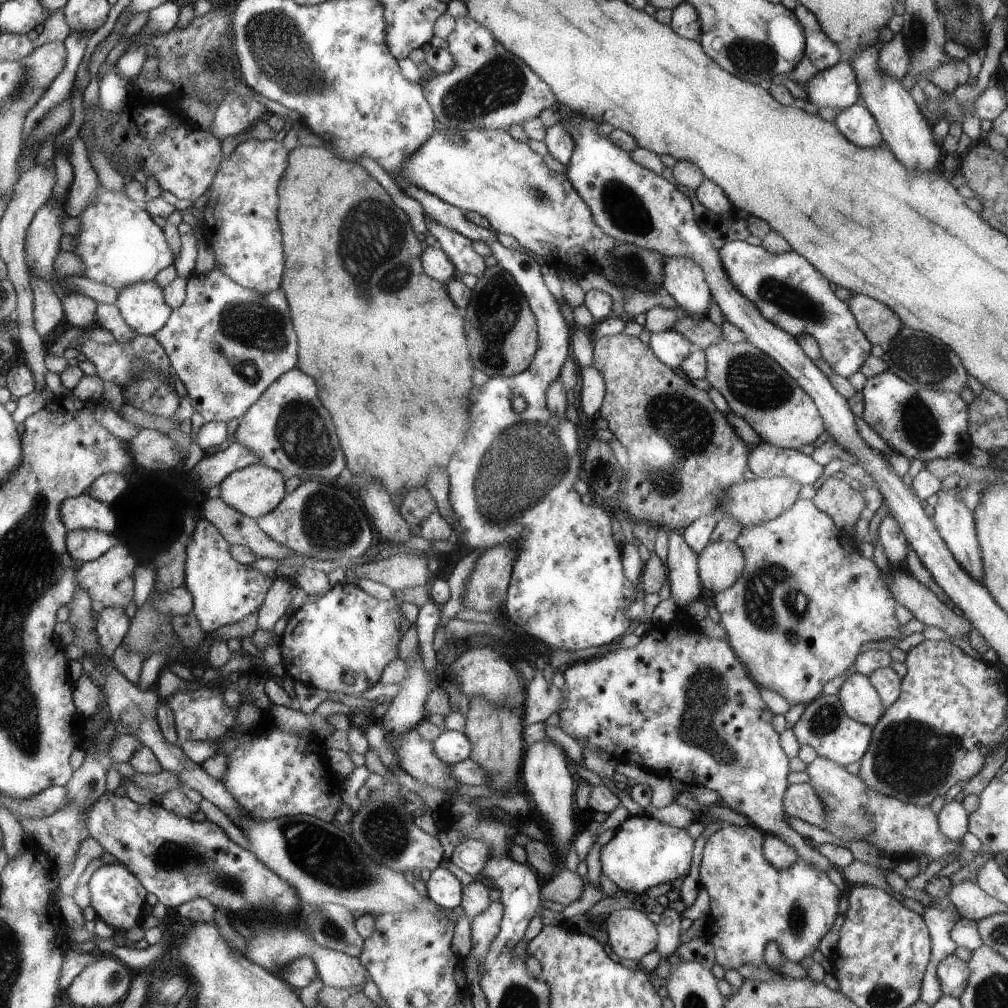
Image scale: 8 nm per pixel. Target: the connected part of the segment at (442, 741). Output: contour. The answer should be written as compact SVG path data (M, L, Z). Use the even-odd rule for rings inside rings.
M445 730L432 744L438 758L446 764L456 764L473 755L473 742L462 732Z

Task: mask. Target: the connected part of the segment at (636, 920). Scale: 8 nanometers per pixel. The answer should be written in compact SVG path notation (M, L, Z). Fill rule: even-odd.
M635 908L615 910L607 915L602 926L606 930L607 943L613 950L612 954L618 956L618 959L623 959L624 962L627 960L639 961L645 954L656 950L656 946L658 946L656 926L654 926L654 922L650 922L645 911Z

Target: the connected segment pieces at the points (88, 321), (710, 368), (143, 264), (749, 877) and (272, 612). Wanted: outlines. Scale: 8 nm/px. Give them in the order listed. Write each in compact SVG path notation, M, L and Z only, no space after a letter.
M70 292L61 299L63 311L66 320L78 330L86 331L97 325L97 306L96 300L92 300L90 296L84 296L80 292Z
M722 339L705 348L704 354L710 386L724 396L730 410L744 418L764 443L798 451L804 444L814 444L824 432L813 397L761 349L748 341L732 344Z
M98 186L96 200L90 202L82 210L79 218L80 222L82 222L82 228L80 228L80 232L74 238L76 248L74 248L73 252L76 252L82 258L84 277L88 277L90 280L96 280L100 284L106 284L106 286L111 286L120 291L138 282L154 280L160 270L164 270L167 266L174 264L176 260L174 252L170 250L170 246L166 242L162 228L154 224L152 215L147 209L140 208L139 203L130 200L126 196L124 189L122 189L122 192L110 192L104 186Z
M752 824L748 826L726 825L713 833L703 848L702 860L699 864L701 888L706 888L710 895L711 910L709 923L712 923L712 934L709 941L715 952L715 962L725 970L736 970L744 980L770 980L770 976L782 976L782 972L772 970L768 964L766 952L774 947L782 958L800 964L802 958L809 957L820 944L820 940L838 916L839 890L830 882L826 872L818 872L818 868L810 866L804 860L796 860L794 866L786 870L774 868L765 858L764 834Z
M278 577L270 586L265 596L265 602L258 611L257 628L260 630L273 630L274 624L284 616L291 605L294 585L290 578Z

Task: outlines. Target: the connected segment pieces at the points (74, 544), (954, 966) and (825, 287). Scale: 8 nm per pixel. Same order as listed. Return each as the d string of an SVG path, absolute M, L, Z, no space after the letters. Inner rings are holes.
M96 529L68 531L66 540L69 555L80 564L101 558L119 542L118 536Z
M950 954L936 966L940 988L944 995L959 997L968 984L970 968L956 954Z
M746 241L726 243L718 252L734 288L750 302L754 302L754 306L766 320L795 338L800 334L814 336L822 358L836 374L848 378L862 368L862 364L870 356L873 344L862 332L857 320L854 320L849 304L834 296L834 292L830 290L830 281L809 260L794 251L786 254L773 253Z

